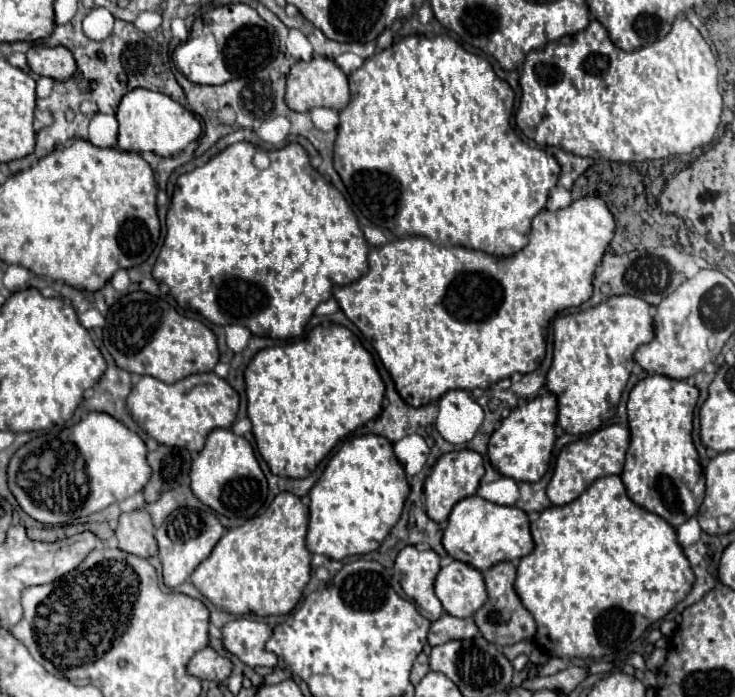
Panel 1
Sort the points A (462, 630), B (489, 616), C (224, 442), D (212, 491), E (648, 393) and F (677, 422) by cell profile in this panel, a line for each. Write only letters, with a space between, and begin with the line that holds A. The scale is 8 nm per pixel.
A
B
C D
E F

